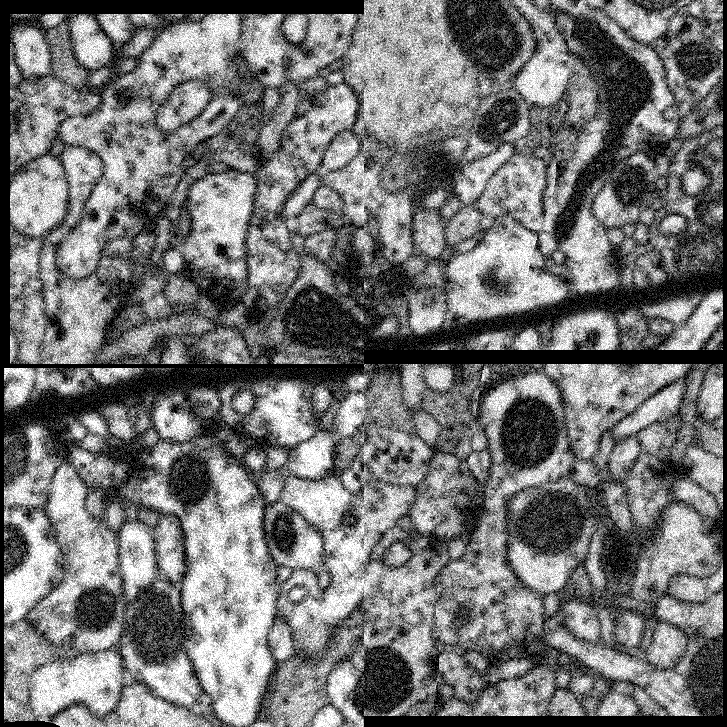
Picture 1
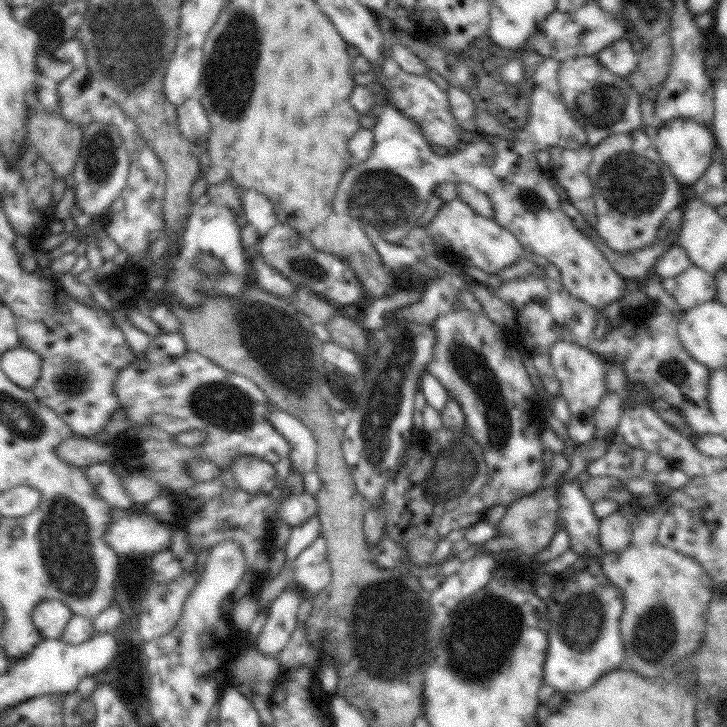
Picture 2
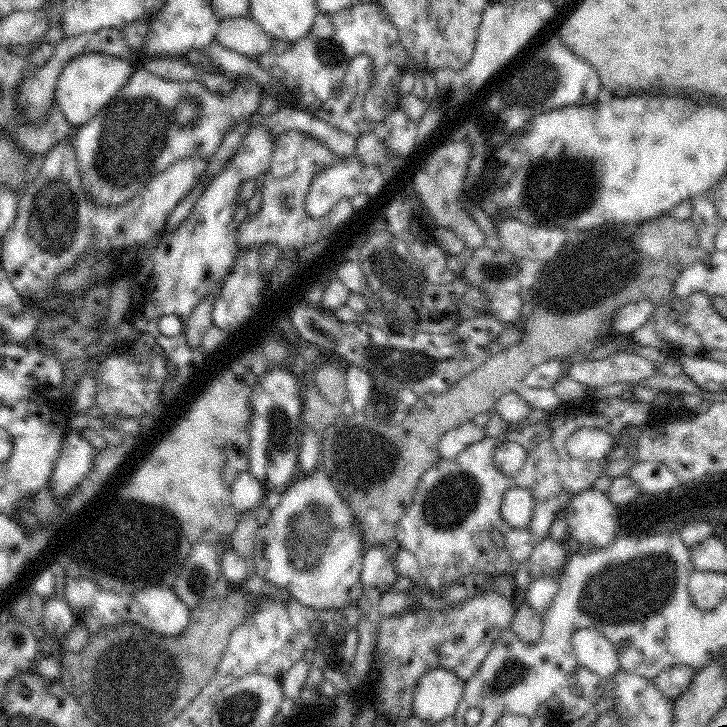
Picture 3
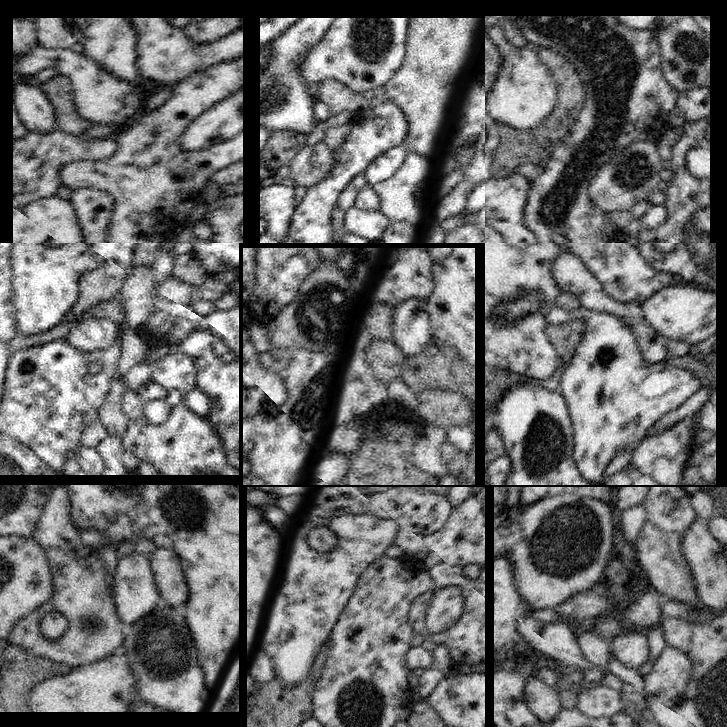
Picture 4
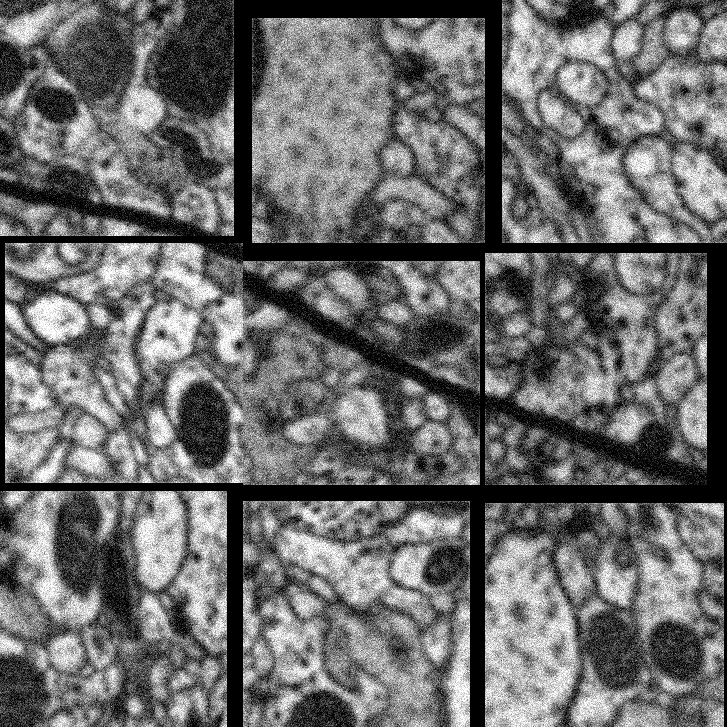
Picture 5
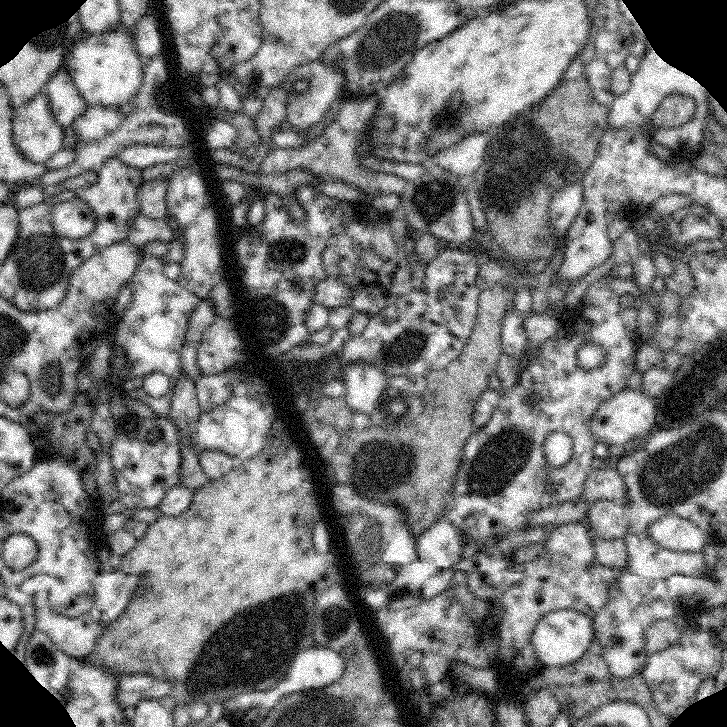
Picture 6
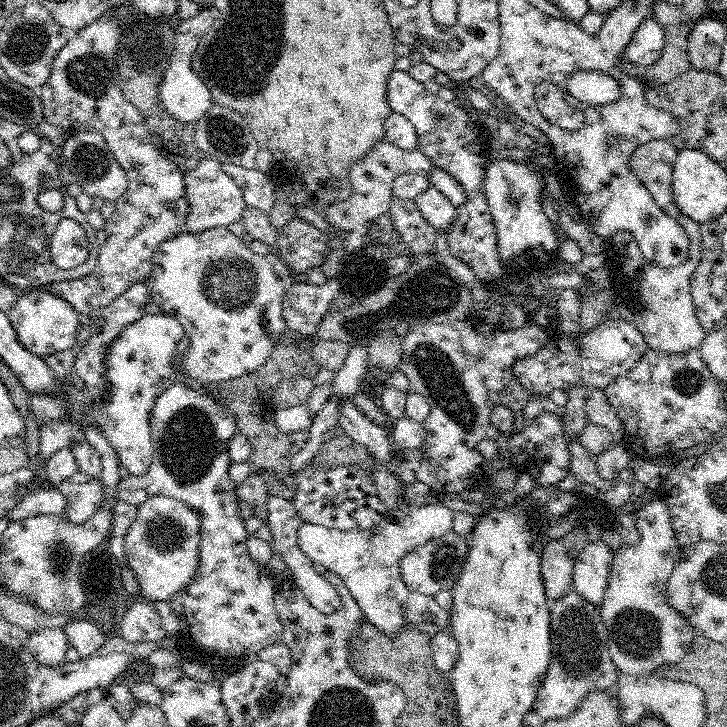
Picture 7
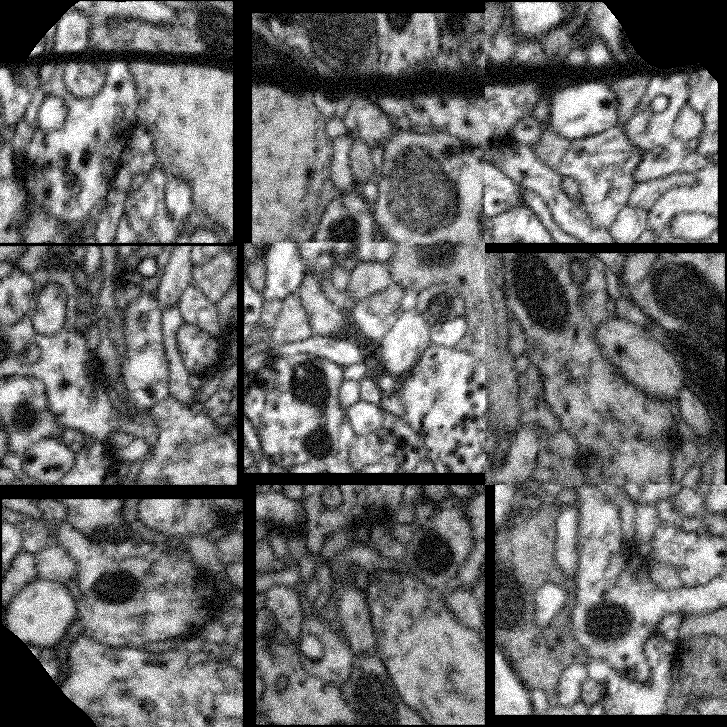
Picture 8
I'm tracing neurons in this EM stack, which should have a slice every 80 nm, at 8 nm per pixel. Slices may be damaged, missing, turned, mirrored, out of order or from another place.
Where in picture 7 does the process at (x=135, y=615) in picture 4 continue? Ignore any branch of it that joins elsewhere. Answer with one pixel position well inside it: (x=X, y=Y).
(x=591, y=574)

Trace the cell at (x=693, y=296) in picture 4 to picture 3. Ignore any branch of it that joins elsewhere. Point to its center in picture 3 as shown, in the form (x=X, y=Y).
(x=436, y=696)

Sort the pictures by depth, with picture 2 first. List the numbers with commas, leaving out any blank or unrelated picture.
2, 3, 6, 8, 5, 7, 1, 4

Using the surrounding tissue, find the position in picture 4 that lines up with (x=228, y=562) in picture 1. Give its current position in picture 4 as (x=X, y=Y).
(x=234, y=581)

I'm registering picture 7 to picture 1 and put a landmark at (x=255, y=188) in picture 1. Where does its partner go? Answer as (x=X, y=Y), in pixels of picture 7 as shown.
(x=487, y=171)

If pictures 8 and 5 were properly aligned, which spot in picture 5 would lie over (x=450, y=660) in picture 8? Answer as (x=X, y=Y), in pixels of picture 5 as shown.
(x=502, y=661)

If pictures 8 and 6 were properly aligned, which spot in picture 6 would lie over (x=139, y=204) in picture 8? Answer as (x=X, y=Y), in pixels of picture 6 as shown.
(x=134, y=485)

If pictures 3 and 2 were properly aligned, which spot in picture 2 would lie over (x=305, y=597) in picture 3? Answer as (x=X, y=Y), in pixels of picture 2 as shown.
(x=163, y=259)

